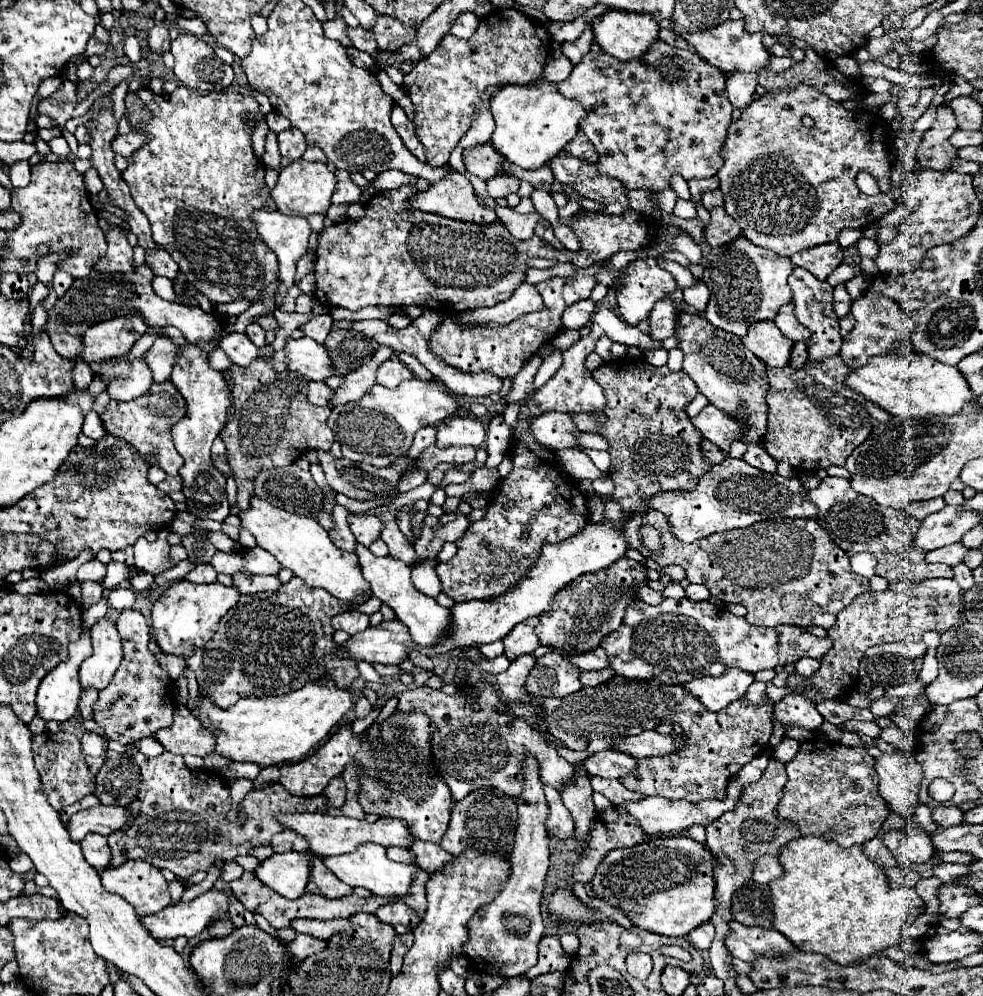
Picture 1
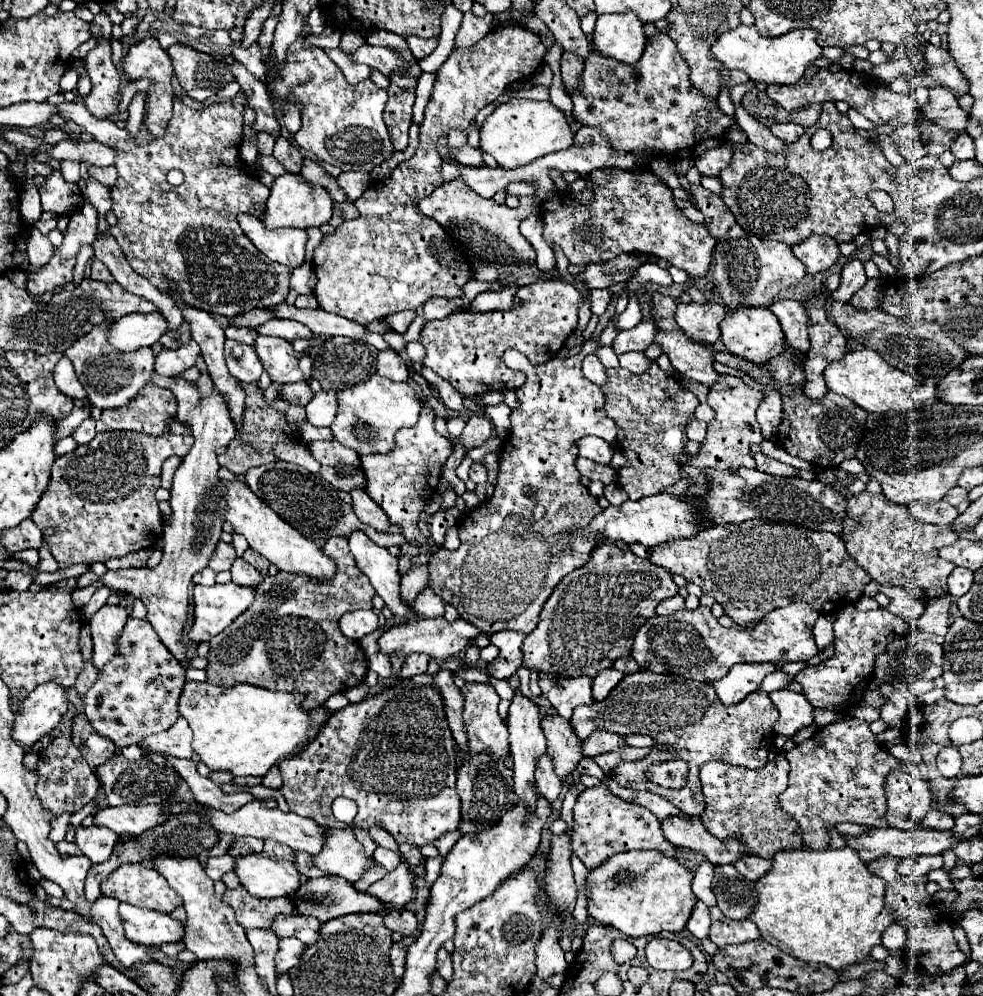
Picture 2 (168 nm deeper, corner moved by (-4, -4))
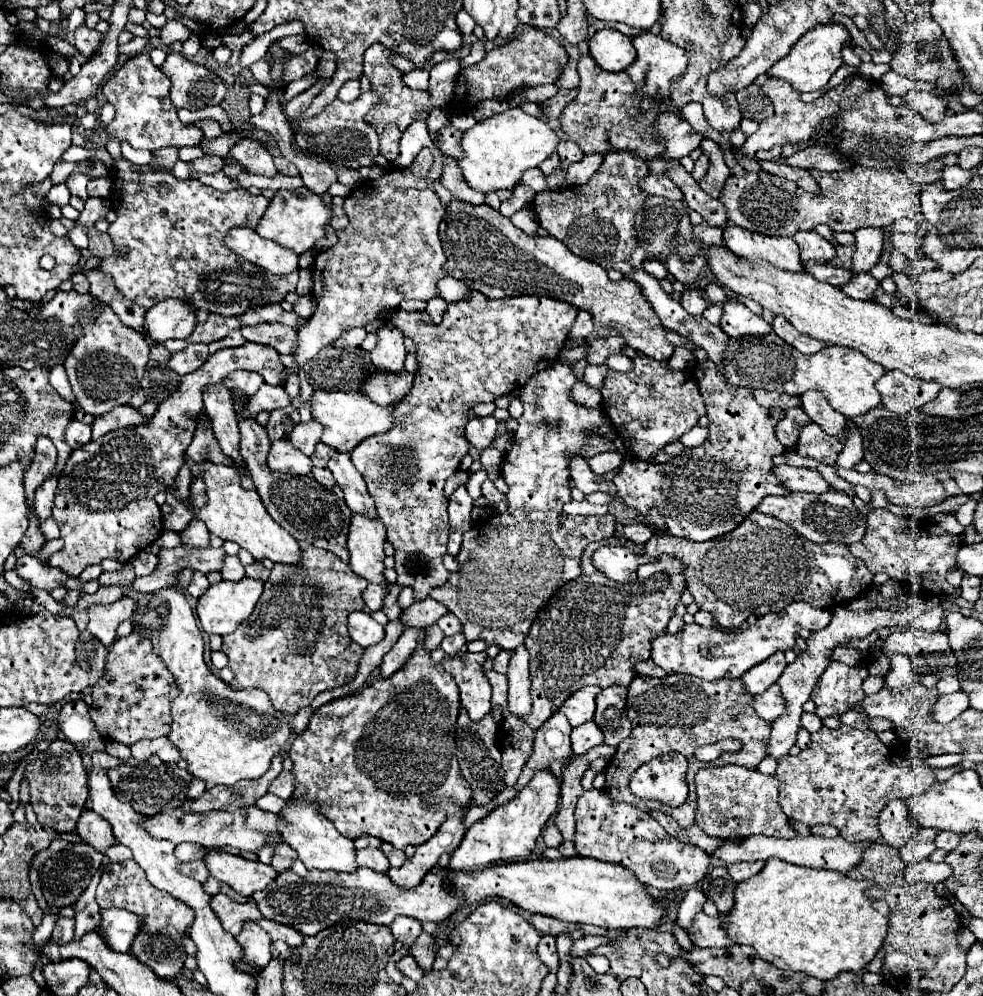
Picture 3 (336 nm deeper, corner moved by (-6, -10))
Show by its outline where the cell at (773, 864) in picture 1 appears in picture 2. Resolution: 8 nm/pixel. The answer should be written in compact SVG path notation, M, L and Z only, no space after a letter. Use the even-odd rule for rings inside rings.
M743 856L743 858L739 858L733 866L735 866L735 868L739 870L739 874L743 874L745 878L749 878L749 880L759 880L759 878L763 878L763 876L771 870L773 862L767 860L767 858Z

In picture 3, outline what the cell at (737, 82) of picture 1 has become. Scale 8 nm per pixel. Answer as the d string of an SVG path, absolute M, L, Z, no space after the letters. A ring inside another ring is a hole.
M765 160L761 162L763 170L767 170L769 174L775 174L775 176L781 176L781 178L787 178L791 182L795 182L799 188L803 188L805 192L811 192L811 194L819 194L819 186L815 182L815 178L807 172L807 170L799 170L799 168L789 168L785 164L777 164L775 160Z

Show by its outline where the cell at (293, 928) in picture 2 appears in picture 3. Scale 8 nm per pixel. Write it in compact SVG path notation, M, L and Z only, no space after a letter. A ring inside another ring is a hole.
M261 918L261 920L257 920L257 924L269 934L269 938L273 940L273 942L277 942L277 940L281 940L281 942L285 942L287 946L291 946L291 948L295 948L295 946L301 946L301 942L303 942L303 936L297 932L297 930L293 930L293 928L289 928L289 926L283 926L283 924L277 924L277 922L273 922L273 920L267 920L267 918Z

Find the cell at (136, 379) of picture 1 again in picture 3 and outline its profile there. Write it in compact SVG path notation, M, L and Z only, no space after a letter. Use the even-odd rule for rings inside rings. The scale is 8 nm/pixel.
M101 300L97 312L79 312L77 320L81 324L81 336L77 338L63 366L77 404L85 412L101 416L115 406L127 404L129 398L139 390L145 364L149 362L149 342L131 328L125 328L117 314L107 304L103 306Z

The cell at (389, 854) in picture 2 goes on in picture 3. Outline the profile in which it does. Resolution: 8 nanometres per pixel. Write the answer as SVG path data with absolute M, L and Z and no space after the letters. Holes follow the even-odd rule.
M361 848L355 852L357 854L357 864L377 870L377 872L387 872L389 870L389 862L387 858L377 850L377 848Z

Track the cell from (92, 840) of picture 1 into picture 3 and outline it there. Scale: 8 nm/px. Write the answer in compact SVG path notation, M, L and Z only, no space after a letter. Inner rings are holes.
M83 810L81 812L81 816L77 820L77 832L87 844L97 848L99 852L105 852L109 846L115 844L107 820L97 816L93 810Z

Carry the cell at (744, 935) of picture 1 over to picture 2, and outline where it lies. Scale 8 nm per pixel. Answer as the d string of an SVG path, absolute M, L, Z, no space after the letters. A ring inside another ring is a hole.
M713 906L711 908L711 934L709 934L709 940L715 942L721 950L727 948L729 944L743 944L743 942L751 942L751 940L759 940L759 928L749 922L749 920L743 920L743 922L731 922L723 916L723 912Z

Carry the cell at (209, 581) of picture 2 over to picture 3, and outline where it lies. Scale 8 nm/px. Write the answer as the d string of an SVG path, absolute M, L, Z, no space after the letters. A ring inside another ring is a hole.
M195 572L195 574L193 574L193 582L189 584L187 592L189 592L193 598L199 598L201 594L205 594L207 588L209 588L209 580L205 578L205 574L203 574L203 572Z

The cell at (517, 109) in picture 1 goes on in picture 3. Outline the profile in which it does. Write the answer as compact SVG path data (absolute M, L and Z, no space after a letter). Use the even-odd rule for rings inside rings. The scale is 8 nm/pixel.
M509 108L463 132L459 144L465 156L455 158L455 162L459 164L463 180L477 192L513 190L527 168L539 166L557 150L557 142L557 134L545 124L545 120L525 114L521 108Z

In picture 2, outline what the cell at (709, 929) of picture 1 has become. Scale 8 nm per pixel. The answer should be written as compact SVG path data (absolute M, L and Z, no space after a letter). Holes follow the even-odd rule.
M699 902L699 906L695 906L695 914L691 914L691 920L687 922L687 930L691 932L693 938L703 940L703 938L709 938L709 928L711 928L709 906Z

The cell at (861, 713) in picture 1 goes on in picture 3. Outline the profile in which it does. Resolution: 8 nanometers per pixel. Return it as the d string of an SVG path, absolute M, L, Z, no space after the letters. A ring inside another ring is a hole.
M805 712L805 714L801 716L801 726L803 726L807 732L813 734L813 732L817 732L823 724L821 724L821 718L819 718L817 714L807 714L807 712Z

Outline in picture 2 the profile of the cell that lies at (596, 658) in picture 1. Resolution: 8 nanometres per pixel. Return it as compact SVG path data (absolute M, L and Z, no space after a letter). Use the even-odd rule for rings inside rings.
M629 656L617 658L617 660L613 662L613 668L619 670L619 672L623 672L623 674L631 674L631 672L637 672L637 670L639 670L639 666L635 666L633 658L629 658Z

